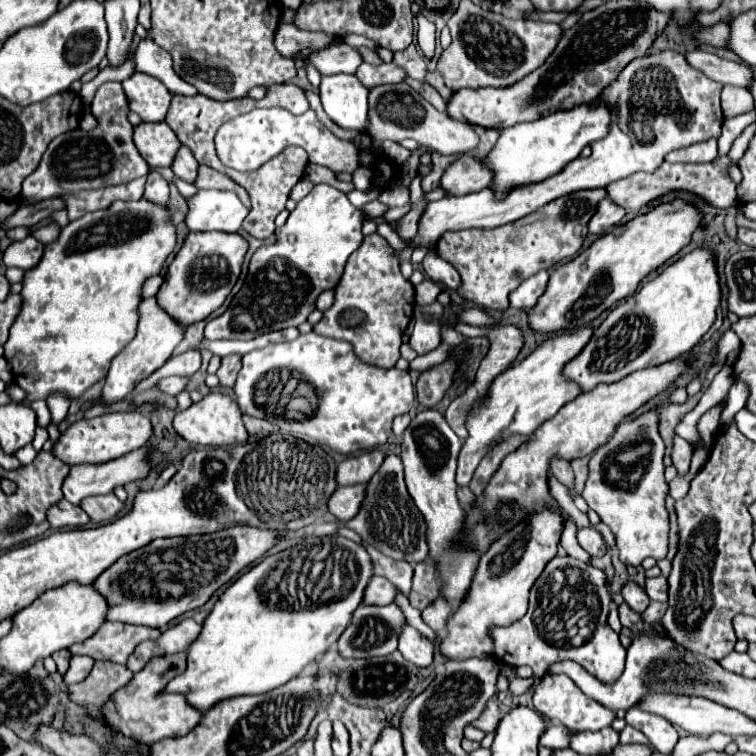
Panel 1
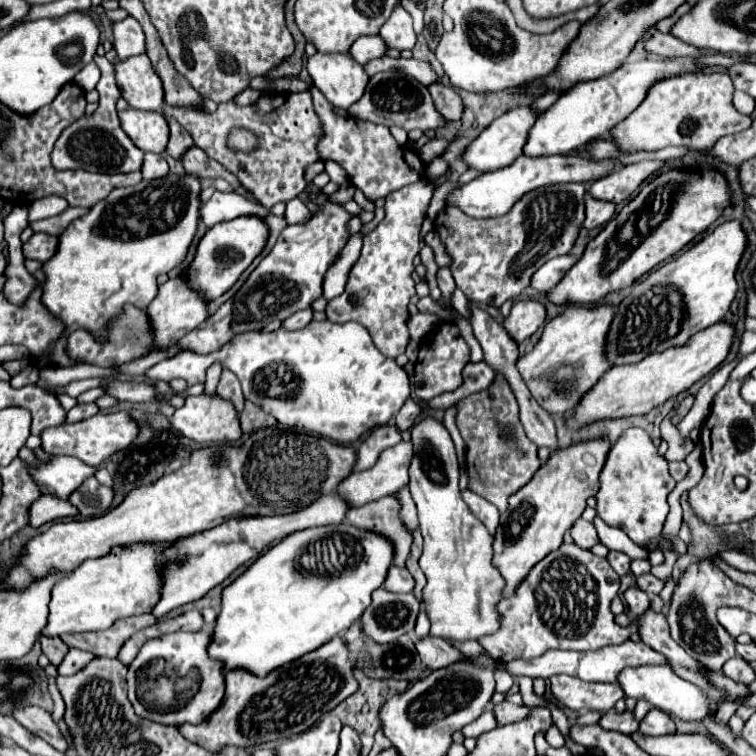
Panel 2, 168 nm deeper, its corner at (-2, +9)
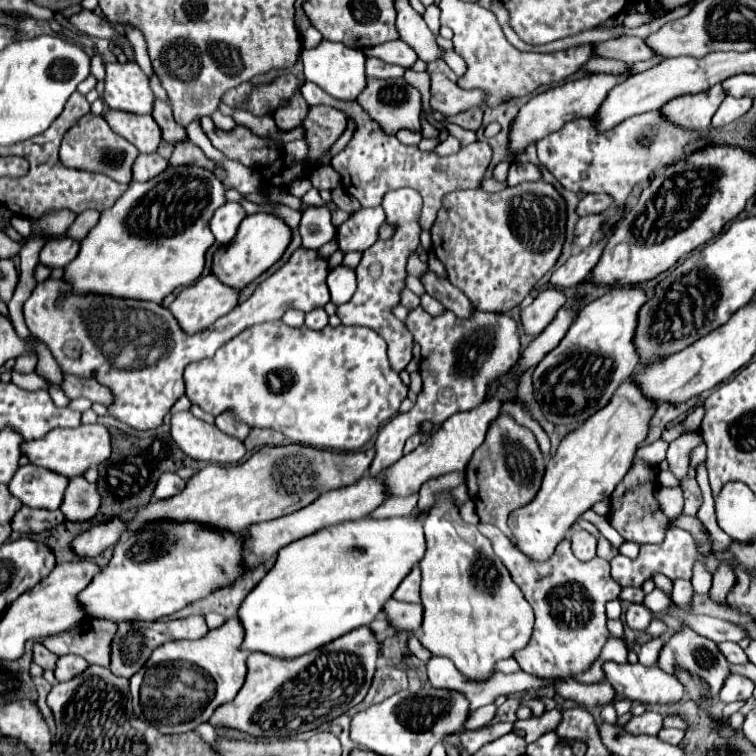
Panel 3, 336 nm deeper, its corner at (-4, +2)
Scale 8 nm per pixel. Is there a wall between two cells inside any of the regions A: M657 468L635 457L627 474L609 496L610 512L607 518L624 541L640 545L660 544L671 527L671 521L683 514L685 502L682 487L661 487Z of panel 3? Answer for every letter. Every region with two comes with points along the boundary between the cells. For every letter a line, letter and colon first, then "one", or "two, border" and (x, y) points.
A: two, border (659, 485), (655, 490), (655, 498), (662, 511), (671, 520)

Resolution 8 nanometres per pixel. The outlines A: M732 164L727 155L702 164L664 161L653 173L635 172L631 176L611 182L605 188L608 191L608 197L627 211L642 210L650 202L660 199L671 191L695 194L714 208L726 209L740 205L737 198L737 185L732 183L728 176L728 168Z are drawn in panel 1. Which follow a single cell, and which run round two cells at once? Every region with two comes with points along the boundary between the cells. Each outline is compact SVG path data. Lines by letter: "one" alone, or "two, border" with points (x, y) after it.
A: one

